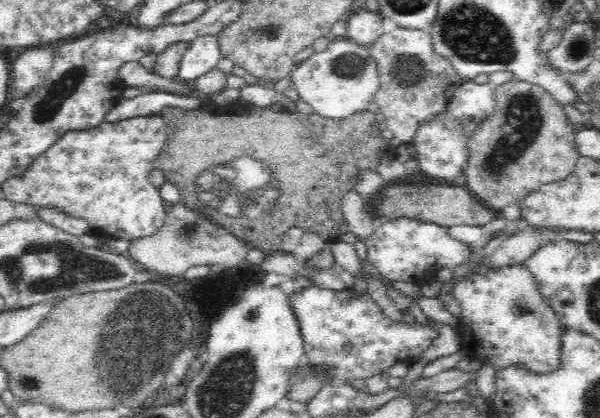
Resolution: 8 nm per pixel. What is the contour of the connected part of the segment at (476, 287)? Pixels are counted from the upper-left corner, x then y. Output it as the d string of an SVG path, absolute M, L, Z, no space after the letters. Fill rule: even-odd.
M524 263L508 266L489 272L476 272L473 267L467 278L452 285L451 293L461 303L459 316L459 341L466 357L476 359L482 366L490 365L496 372L508 367L522 367L535 375L548 375L560 369L562 365L562 327L556 312L544 300L538 290L534 276Z

